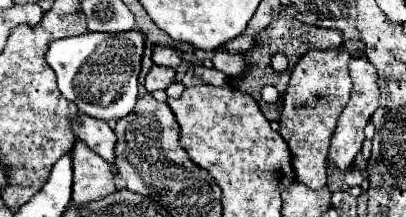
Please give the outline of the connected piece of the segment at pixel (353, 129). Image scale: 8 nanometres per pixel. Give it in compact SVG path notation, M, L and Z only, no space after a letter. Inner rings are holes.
M363 57L361 59L349 59L349 75L351 75L351 81L353 81L351 97L349 97L349 101L347 101L347 105L345 105L339 121L337 121L337 129L331 137L329 153L327 153L327 159L333 161L341 171L347 171L353 165L353 159L361 151L361 143L365 139L363 129L365 129L365 125L369 123L371 115L375 113L375 109L379 105L379 85L377 85L375 67Z

